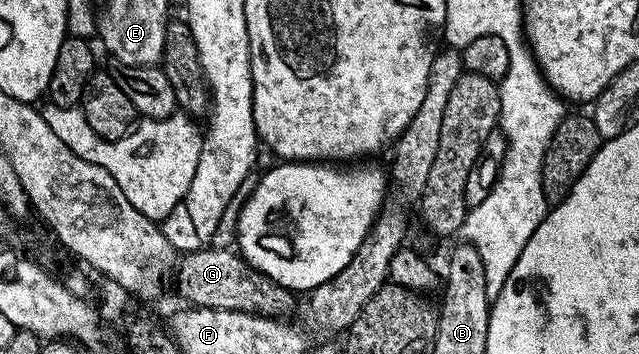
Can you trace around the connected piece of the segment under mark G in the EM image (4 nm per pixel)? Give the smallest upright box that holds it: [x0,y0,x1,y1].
[177,247,294,318]

